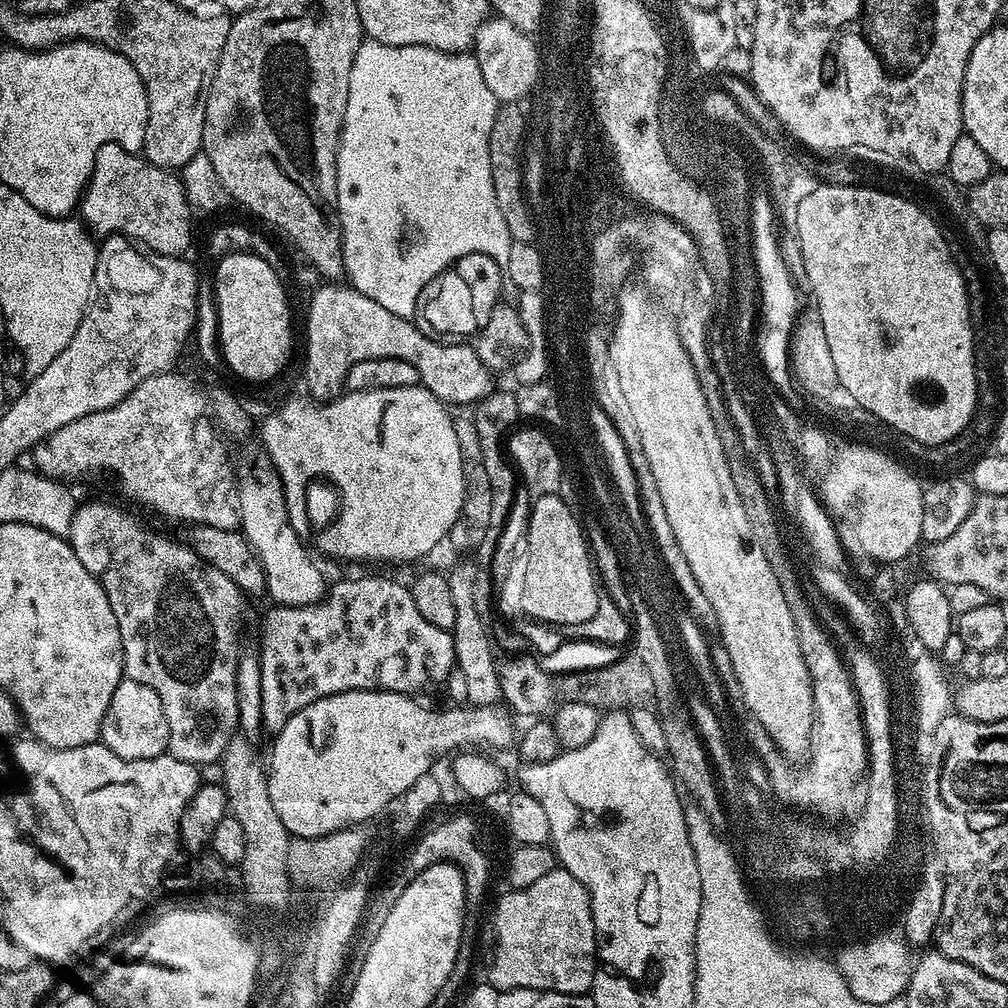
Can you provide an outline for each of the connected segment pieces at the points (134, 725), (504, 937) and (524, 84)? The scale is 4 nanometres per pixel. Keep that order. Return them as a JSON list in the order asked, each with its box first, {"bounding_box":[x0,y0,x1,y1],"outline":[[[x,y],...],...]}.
[{"bounding_box":[102,680,170,760],"outline":[[[121,680],[114,698],[110,698],[110,706],[106,706],[106,718],[102,718],[102,743],[123,760],[153,760],[167,753],[169,738],[170,726],[166,722],[166,710],[162,710],[162,698],[150,686],[142,686],[142,682]]]},{"bounding_box":[486,867,598,996],"outline":[[[556,867],[550,874],[545,874],[542,878],[538,878],[538,882],[532,883],[531,886],[525,888],[513,888],[505,891],[505,896],[496,904],[496,913],[492,916],[492,924],[496,927],[496,957],[492,960],[492,969],[486,976],[487,983],[494,988],[533,988],[534,990],[542,990],[543,992],[565,992],[571,996],[591,993],[592,983],[596,977],[598,967],[598,957],[596,954],[596,931],[594,930],[594,918],[590,910],[590,898],[586,886],[582,882],[578,882],[578,878],[574,878],[574,874],[567,872],[565,868]]]},{"bounding_box":[474,15,542,102],"outline":[[[498,15],[485,20],[478,30],[474,55],[482,70],[482,78],[486,78],[486,86],[490,86],[497,102],[523,101],[524,95],[535,86],[536,75],[542,72],[542,61],[541,49],[532,39],[529,33],[518,30],[518,26]]]}]

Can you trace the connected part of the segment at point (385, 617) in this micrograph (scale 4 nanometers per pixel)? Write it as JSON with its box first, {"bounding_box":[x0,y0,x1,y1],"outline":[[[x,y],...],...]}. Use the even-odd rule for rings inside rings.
{"bounding_box":[260,576,456,734],"outline":[[[356,576],[353,580],[340,580],[336,585],[327,589],[324,599],[317,604],[308,604],[304,608],[285,608],[283,606],[269,607],[269,612],[264,616],[264,633],[260,636],[260,669],[262,670],[262,718],[264,719],[264,732],[275,734],[283,732],[286,722],[298,710],[309,708],[316,700],[323,696],[332,697],[334,694],[353,692],[354,690],[370,690],[378,688],[382,692],[403,692],[405,694],[420,694],[431,680],[447,681],[454,670],[456,662],[456,646],[452,641],[451,632],[442,630],[438,626],[430,626],[422,614],[418,614],[418,606],[414,606],[411,587],[399,584],[396,580],[387,580],[384,576]]]}

